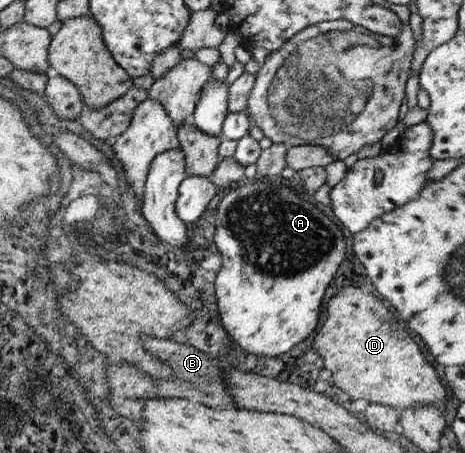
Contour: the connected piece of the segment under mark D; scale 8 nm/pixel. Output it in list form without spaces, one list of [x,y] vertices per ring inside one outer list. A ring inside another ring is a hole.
[[[355,286],[341,288],[329,302],[325,310],[325,322],[313,338],[313,350],[317,352],[317,364],[321,364],[331,374],[331,382],[342,390],[352,401],[364,399],[367,403],[379,403],[401,410],[419,405],[442,406],[444,390],[437,372],[419,352],[419,346],[403,330],[403,322],[393,318],[393,314],[371,294],[363,294]]]

